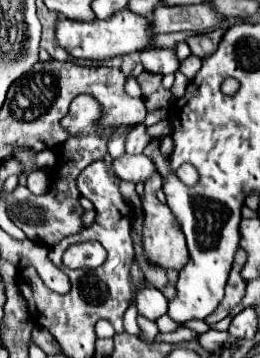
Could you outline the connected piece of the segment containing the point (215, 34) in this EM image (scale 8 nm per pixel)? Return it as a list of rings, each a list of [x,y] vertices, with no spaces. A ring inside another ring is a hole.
[[[215,29],[211,33],[203,33],[203,35],[195,35],[187,39],[187,45],[191,47],[191,53],[197,55],[199,59],[205,59],[209,55],[213,55],[217,51],[217,45],[223,37],[223,29]]]

